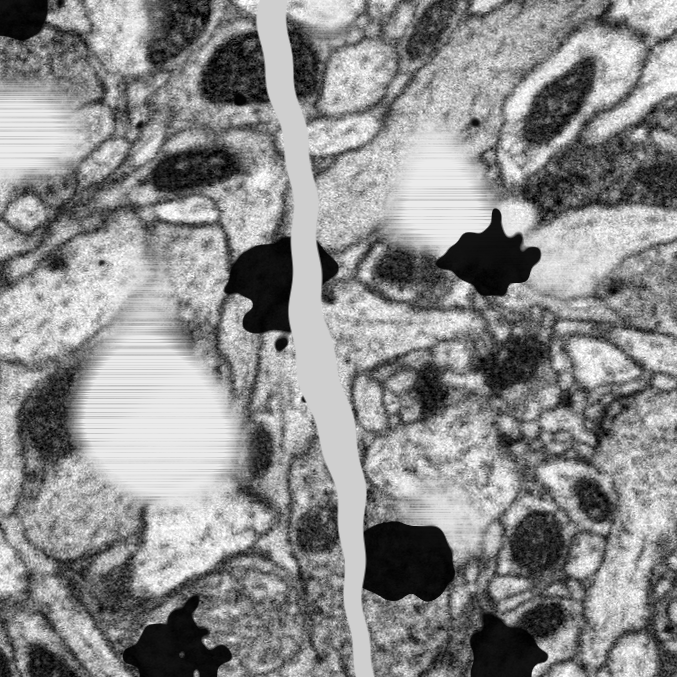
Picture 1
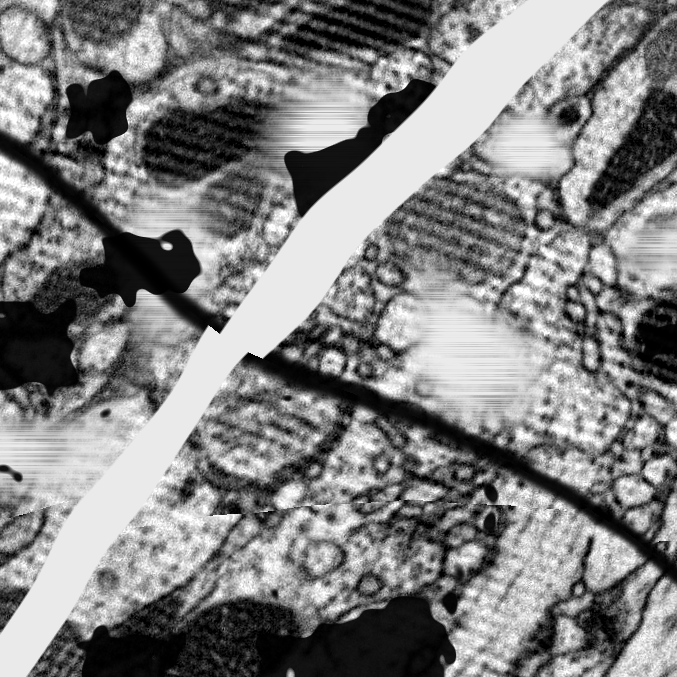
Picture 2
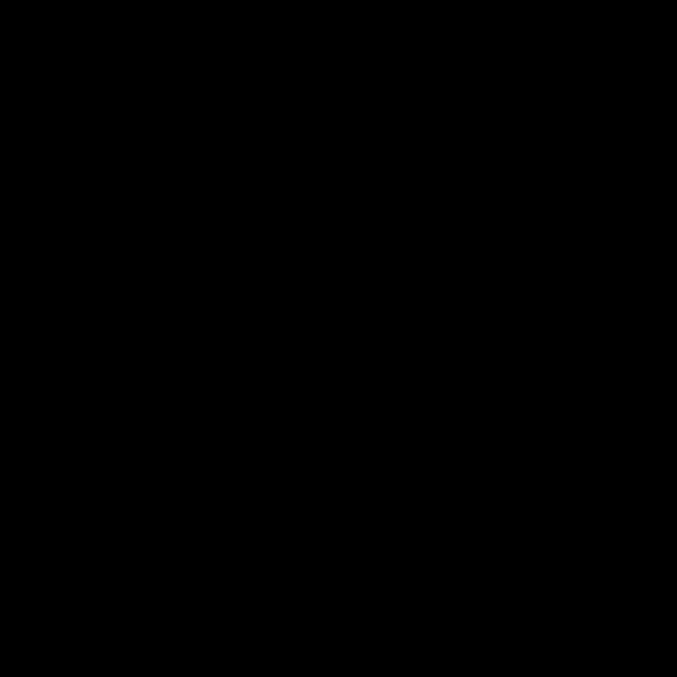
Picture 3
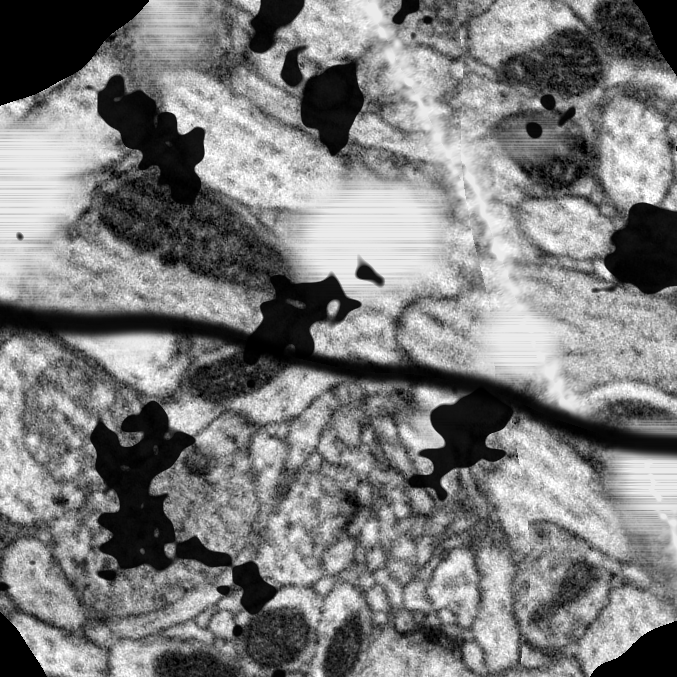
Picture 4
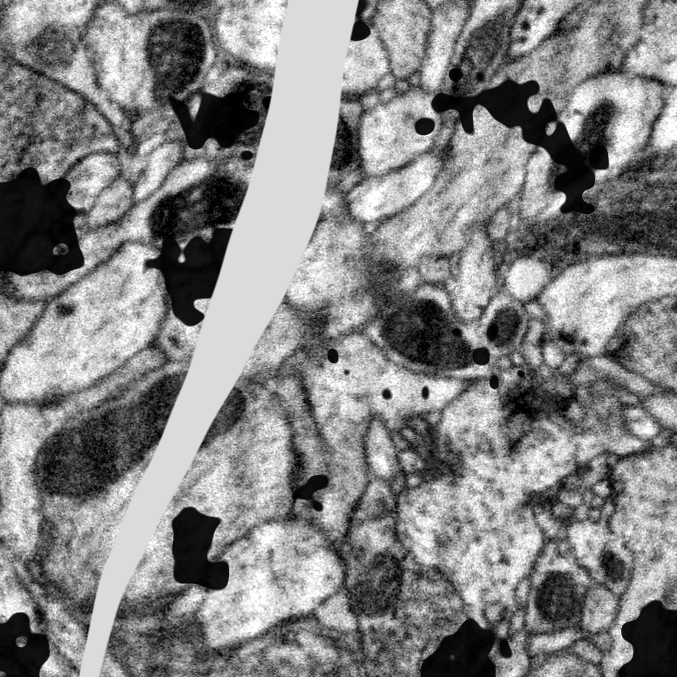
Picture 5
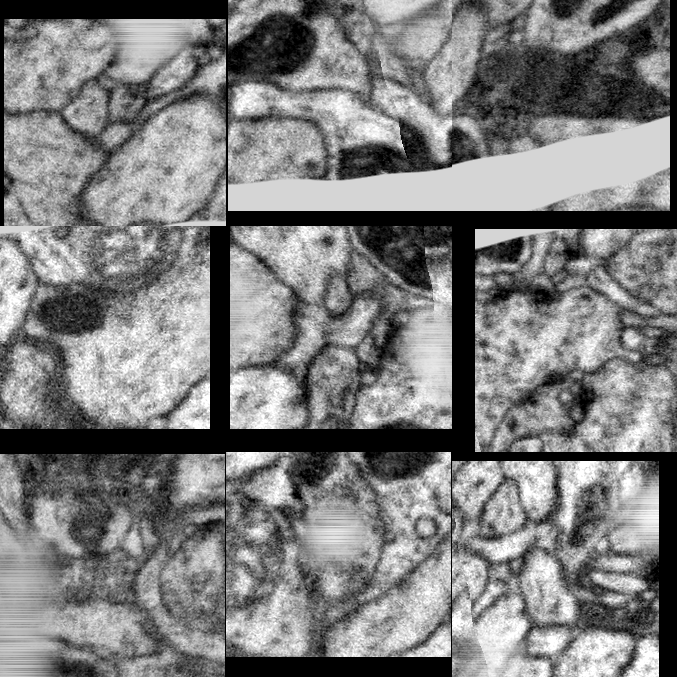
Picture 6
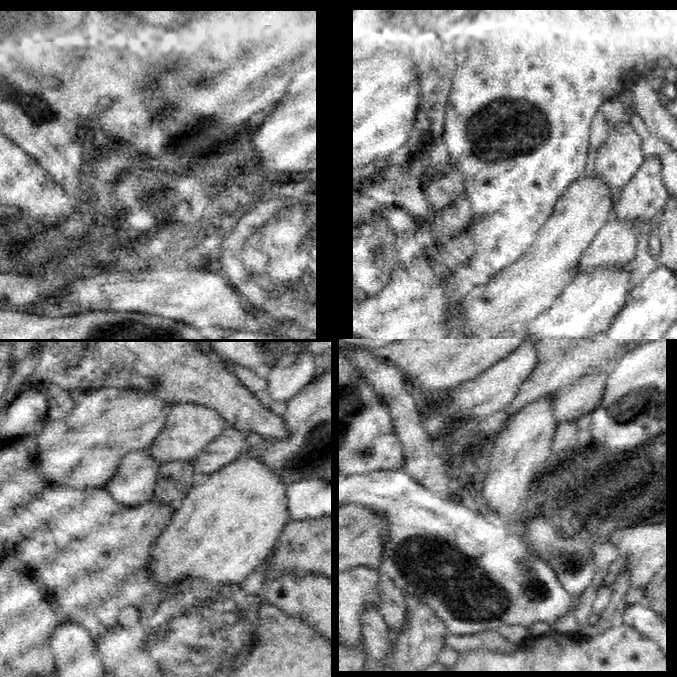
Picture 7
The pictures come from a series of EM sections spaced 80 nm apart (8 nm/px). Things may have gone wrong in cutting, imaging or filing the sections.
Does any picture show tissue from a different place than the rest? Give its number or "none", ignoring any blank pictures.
2

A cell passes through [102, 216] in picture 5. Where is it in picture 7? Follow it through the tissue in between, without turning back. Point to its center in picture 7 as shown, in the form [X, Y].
[223, 450]

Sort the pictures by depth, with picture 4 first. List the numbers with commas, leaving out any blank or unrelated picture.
4, 1, 5, 6, 7

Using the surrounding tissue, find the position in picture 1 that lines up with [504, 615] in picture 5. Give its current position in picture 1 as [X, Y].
[480, 554]

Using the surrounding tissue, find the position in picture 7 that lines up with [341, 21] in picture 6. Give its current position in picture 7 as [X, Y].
[376, 406]

